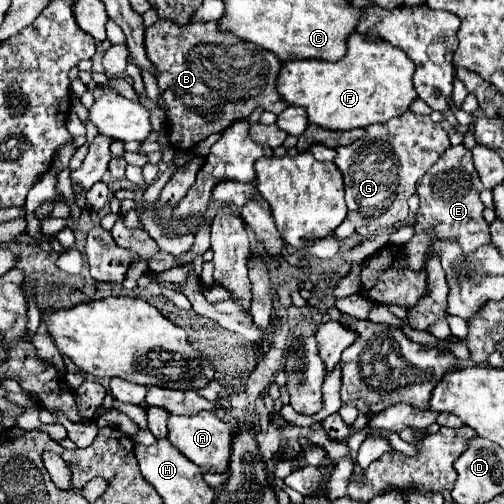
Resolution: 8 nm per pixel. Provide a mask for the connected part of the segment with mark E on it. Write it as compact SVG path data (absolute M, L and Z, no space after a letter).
M450 147L440 159L420 177L416 193L420 195L420 207L416 211L416 233L424 229L434 229L434 239L458 239L464 255L474 253L480 245L490 241L488 223L482 217L484 205L480 201L480 179L472 163L472 153L464 147Z

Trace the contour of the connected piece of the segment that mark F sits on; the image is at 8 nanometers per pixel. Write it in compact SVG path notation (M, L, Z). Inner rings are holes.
M354 33L348 39L348 53L336 63L320 59L284 63L280 71L280 95L288 105L304 107L310 123L332 131L348 131L372 123L386 123L408 111L418 97L412 85L414 69L414 61L402 49Z

